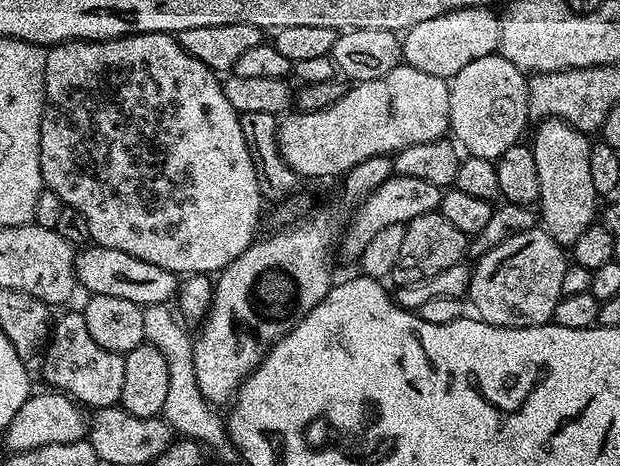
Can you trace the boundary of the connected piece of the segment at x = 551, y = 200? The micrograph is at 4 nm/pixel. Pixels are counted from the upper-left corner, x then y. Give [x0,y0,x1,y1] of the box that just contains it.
[530,120,597,246]

